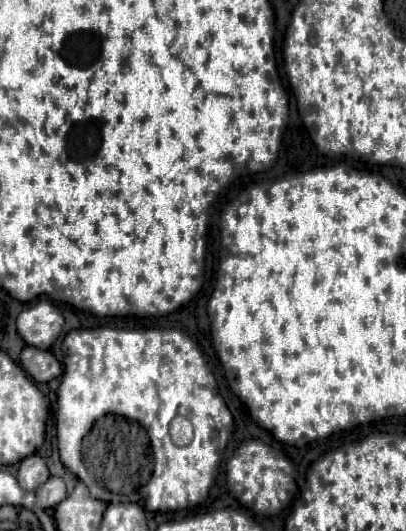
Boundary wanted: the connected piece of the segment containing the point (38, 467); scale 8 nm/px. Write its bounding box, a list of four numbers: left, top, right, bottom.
[17,455,49,491]

